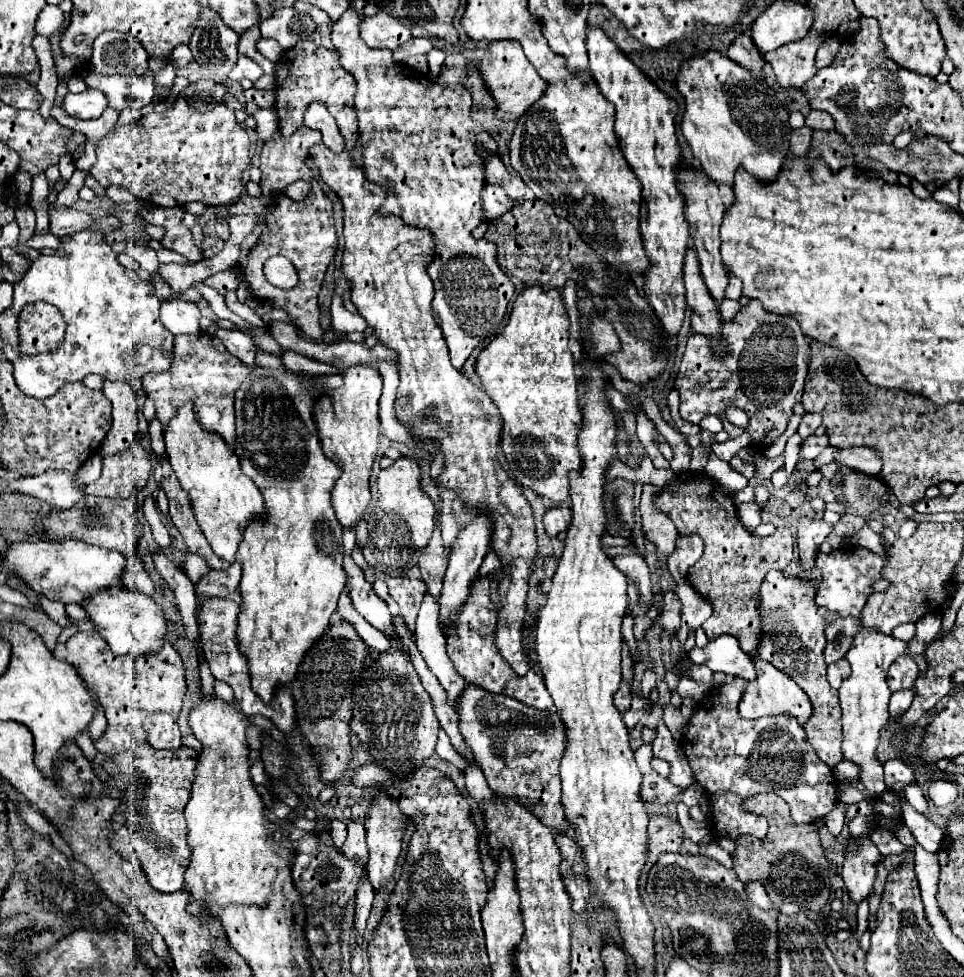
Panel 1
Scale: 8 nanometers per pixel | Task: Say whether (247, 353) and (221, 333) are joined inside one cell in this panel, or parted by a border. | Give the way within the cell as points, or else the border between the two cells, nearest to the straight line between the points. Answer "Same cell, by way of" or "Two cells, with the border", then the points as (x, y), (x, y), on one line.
Same cell, by way of (242, 346)

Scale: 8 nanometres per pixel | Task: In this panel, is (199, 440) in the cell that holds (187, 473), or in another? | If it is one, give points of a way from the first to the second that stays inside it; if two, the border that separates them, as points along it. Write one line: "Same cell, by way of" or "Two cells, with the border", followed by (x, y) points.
Same cell, by way of (202, 460)

